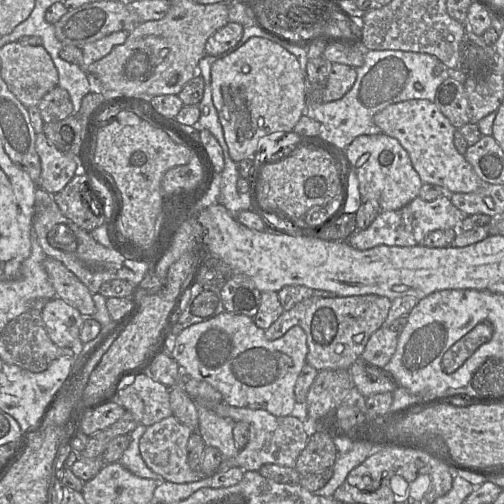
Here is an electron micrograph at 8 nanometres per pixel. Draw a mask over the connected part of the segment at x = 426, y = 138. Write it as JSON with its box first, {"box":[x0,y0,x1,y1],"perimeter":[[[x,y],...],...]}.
{"box":[373,99,486,199],"perimeter":[[[412,99],[398,102],[375,114],[373,121],[382,133],[398,140],[407,151],[422,183],[443,187],[447,191],[446,197],[451,199],[453,193],[475,192],[486,184],[465,156],[457,151],[454,145],[456,128],[433,101]]]}

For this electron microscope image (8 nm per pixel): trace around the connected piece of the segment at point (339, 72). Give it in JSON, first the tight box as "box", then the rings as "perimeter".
{"box":[311,63,357,103],"perimeter":[[[332,63],[328,81],[324,88],[311,89],[313,102],[328,103],[341,99],[355,84],[357,79],[356,68]]]}

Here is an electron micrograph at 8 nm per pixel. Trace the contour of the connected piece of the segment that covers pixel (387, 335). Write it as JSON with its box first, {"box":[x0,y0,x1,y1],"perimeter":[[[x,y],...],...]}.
{"box":[361,327,399,368],"perimeter":[[[391,327],[379,328],[369,338],[361,359],[370,365],[384,368],[396,351],[398,337],[399,334]]]}

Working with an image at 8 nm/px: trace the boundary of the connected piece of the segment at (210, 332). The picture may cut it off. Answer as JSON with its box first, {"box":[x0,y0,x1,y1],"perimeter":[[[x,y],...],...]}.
{"box":[167,312,308,416],"perimeter":[[[230,312],[219,315],[184,329],[167,349],[179,364],[185,377],[205,381],[219,391],[223,401],[240,408],[263,409],[275,416],[289,416],[296,404],[294,388],[308,354],[307,337],[299,326],[293,326],[279,339],[269,341],[265,330],[259,328],[253,318]]]}

